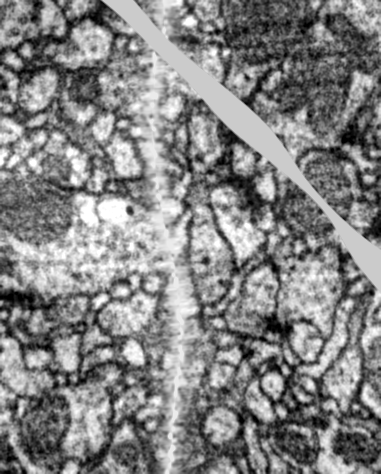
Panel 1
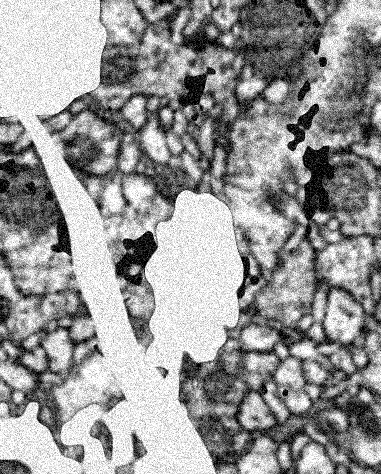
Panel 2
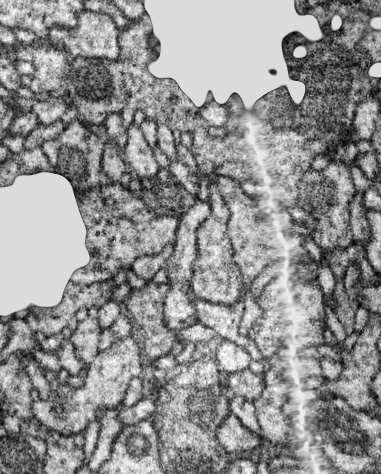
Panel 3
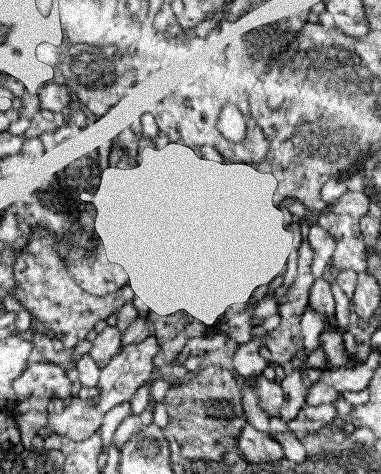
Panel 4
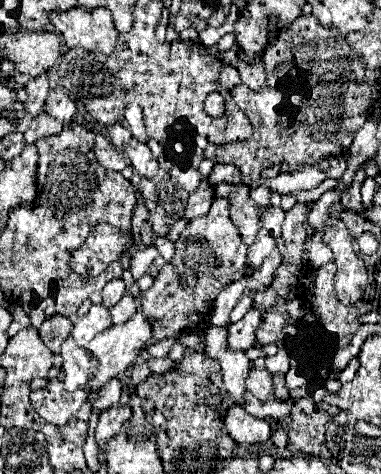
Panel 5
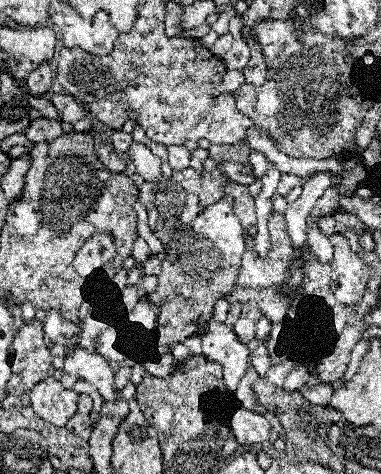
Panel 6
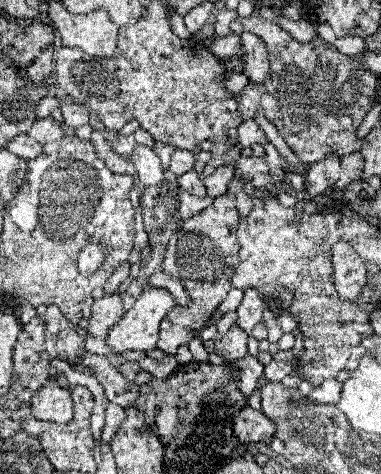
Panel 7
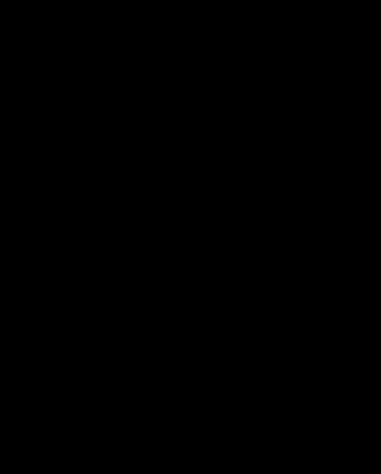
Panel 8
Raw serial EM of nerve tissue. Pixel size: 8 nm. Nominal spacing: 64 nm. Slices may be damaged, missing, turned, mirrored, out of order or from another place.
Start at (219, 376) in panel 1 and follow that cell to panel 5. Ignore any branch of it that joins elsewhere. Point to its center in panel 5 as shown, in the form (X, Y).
(259, 382)

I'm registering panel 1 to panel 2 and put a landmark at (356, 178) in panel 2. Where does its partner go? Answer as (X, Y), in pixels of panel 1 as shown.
(334, 183)

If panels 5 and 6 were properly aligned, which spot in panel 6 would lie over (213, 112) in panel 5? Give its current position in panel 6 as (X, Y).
(213, 112)

